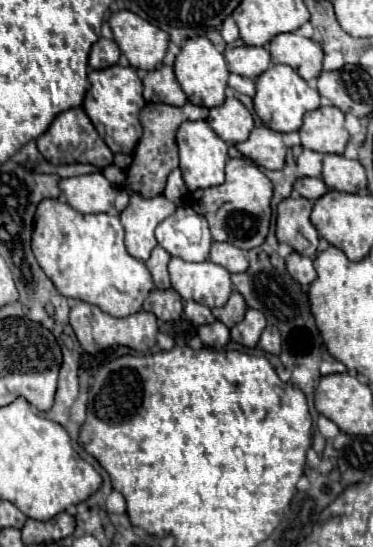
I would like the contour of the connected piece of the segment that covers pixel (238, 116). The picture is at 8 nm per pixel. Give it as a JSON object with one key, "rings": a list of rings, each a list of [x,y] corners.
{"rings":[[[234,97],[226,99],[222,107],[210,109],[208,123],[226,143],[242,143],[250,137],[254,129],[254,119],[250,111]]]}

